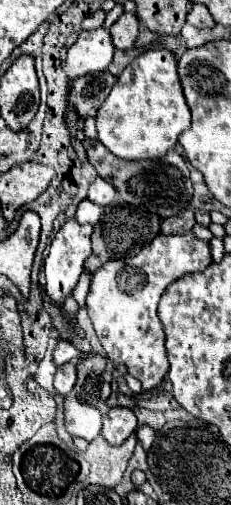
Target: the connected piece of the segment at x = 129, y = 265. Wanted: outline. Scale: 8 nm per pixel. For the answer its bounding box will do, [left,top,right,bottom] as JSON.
[88,232,212,390]

